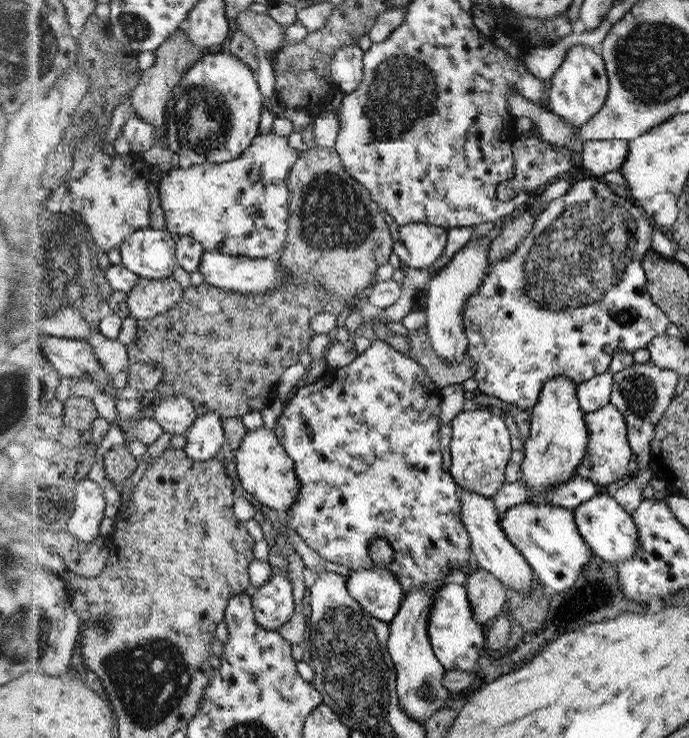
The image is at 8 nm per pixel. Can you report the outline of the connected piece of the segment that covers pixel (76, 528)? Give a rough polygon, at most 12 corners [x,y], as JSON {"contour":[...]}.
{"contour":[[98,482],[76,488],[69,533],[80,542],[100,539],[106,496]]}

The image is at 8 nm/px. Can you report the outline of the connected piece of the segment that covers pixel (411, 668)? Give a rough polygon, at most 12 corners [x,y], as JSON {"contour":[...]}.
{"contour":[[447,574],[406,595],[387,650],[400,707],[426,722],[449,698],[428,621]]}

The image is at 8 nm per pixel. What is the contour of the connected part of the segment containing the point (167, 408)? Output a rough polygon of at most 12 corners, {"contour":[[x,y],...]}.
{"contour":[[184,393],[155,404],[154,418],[172,435],[188,436],[199,417]]}

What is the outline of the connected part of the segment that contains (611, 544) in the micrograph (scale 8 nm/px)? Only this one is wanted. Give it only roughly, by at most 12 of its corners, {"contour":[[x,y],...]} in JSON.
{"contour":[[611,491],[575,508],[575,522],[606,563],[636,558],[635,519]]}

